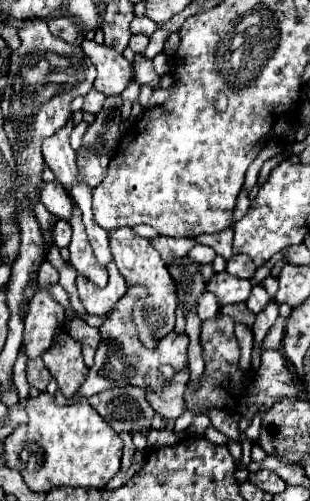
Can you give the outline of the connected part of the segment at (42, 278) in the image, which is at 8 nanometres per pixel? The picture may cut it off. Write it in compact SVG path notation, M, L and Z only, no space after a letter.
M45 260L39 268L37 290L25 316L23 344L29 358L37 358L49 350L53 344L53 334L65 326L65 310L51 294L53 284L59 284L59 272Z

